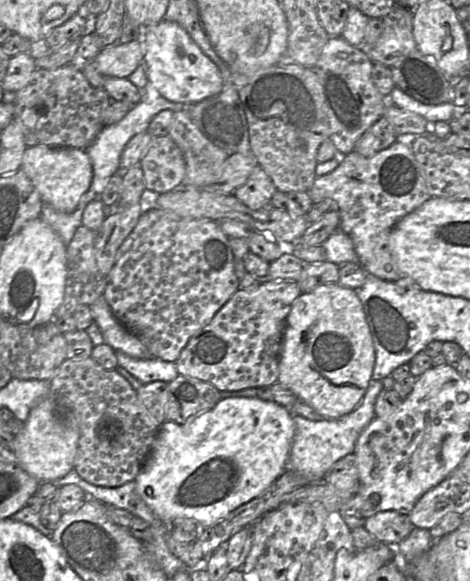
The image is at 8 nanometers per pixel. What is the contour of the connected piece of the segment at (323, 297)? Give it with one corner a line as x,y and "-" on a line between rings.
337,284
302,293
286,319
278,382
327,420
351,413
372,379
375,346
363,305
354,289

